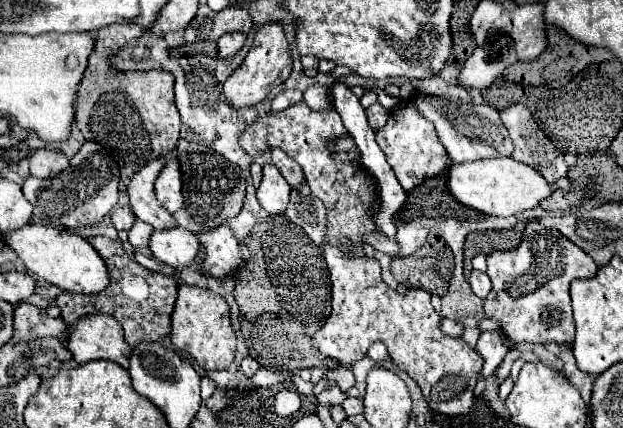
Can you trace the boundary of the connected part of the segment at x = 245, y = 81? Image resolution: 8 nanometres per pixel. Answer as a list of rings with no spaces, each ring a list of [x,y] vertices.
[[[276,23],[262,25],[254,35],[254,43],[252,43],[248,55],[244,57],[242,65],[226,79],[224,97],[226,97],[228,105],[234,109],[252,107],[252,105],[264,101],[270,95],[270,89],[278,83],[284,83],[290,73],[292,73],[292,57],[290,57],[282,27]]]

